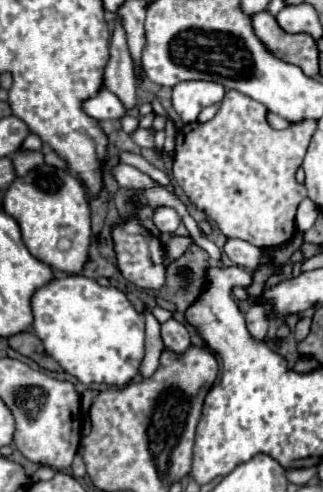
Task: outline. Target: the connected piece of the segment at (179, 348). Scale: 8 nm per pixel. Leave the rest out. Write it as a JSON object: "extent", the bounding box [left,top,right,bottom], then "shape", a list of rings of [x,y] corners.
{"extent":[161,317,191,353],"shape":[[[175,317],[167,319],[163,325],[161,325],[161,337],[163,337],[163,343],[167,349],[175,351],[175,353],[183,353],[191,339],[189,339],[189,331],[185,329],[183,323],[179,323]]]}

